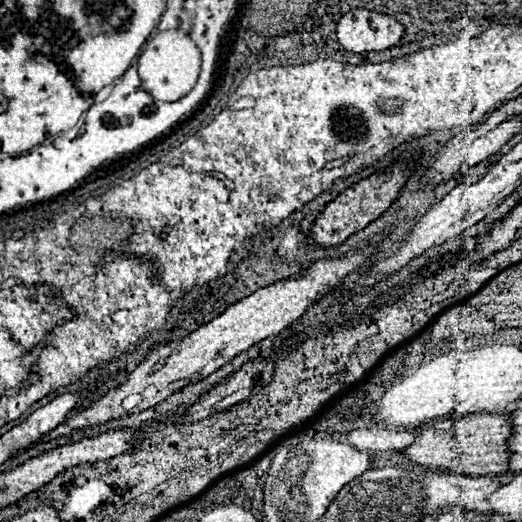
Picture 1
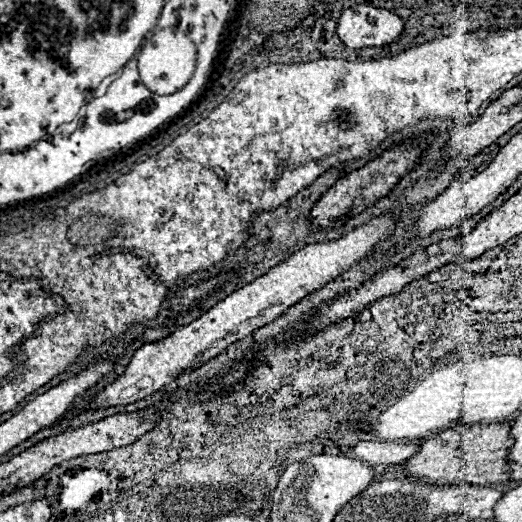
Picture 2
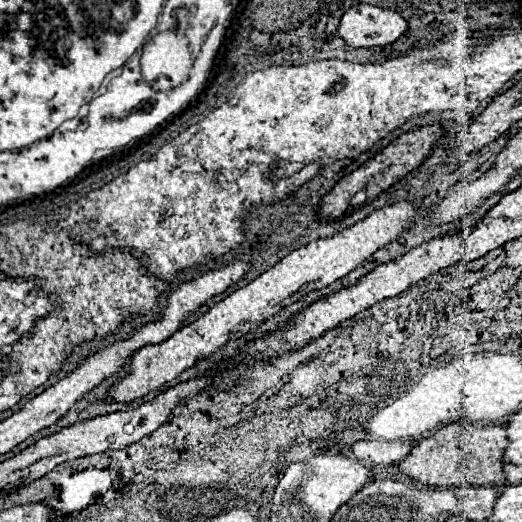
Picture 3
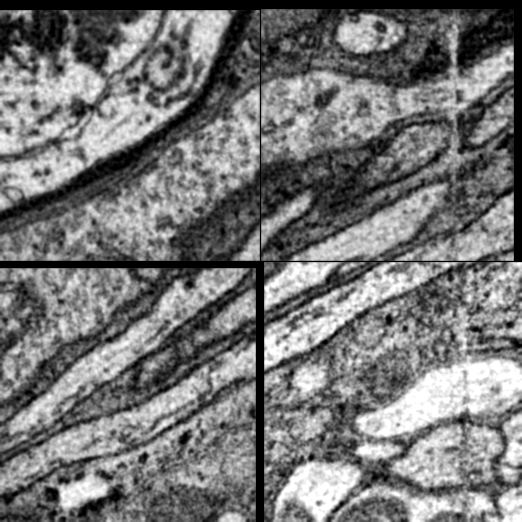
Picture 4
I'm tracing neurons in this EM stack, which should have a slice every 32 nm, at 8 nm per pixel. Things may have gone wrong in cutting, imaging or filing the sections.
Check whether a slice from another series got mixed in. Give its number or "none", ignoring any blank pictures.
none

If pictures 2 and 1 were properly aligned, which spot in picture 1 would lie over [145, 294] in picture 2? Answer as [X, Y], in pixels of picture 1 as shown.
[149, 301]

